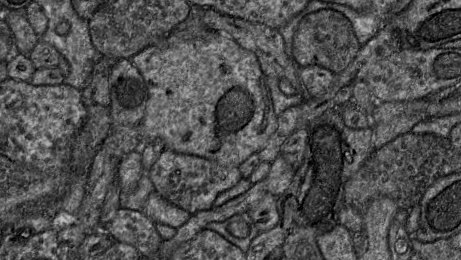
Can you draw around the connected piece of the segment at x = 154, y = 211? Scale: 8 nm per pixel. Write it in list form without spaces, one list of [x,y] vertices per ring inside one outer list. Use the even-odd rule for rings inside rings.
[[[157,191],[148,196],[143,212],[153,222],[166,224],[175,229],[185,224],[191,216],[188,211],[172,204]]]

